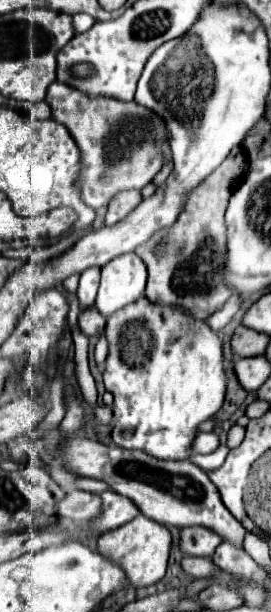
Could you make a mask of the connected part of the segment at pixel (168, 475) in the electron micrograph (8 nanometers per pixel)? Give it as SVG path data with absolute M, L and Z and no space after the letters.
M72 437L66 441L64 449L50 459L50 463L56 463L80 477L106 481L116 493L130 497L138 509L156 523L174 527L204 526L220 533L222 541L242 549L246 529L222 505L218 489L208 475L190 461L156 461L156 457L148 457L148 453L108 447L84 437Z

